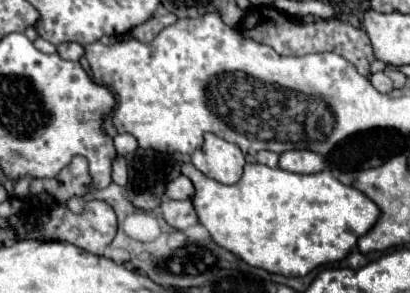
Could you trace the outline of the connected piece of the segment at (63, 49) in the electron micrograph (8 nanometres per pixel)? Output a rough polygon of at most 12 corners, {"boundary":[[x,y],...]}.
{"boundary":[[61,43],[57,53],[63,59],[79,61],[83,47],[79,43]]}

